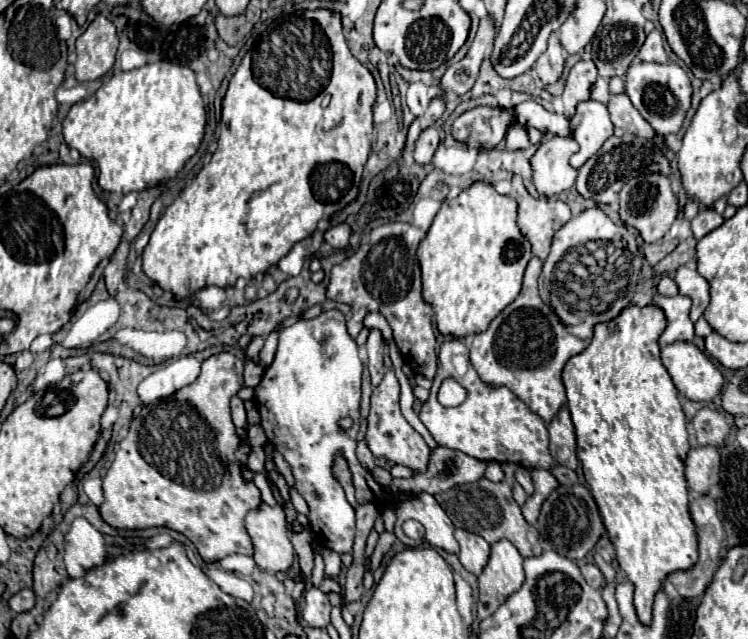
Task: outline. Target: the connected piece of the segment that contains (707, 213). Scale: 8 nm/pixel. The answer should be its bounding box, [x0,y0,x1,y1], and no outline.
[692,208,724,238]

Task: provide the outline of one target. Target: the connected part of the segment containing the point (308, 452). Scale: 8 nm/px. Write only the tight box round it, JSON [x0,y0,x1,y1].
[254,310,386,554]

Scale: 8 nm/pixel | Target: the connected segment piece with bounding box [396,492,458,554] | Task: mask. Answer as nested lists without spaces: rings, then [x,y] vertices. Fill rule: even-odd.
[[[416,494],[412,498],[402,500],[396,510],[396,528],[402,528],[406,520],[418,520],[424,528],[424,542],[436,548],[444,548],[446,552],[458,554],[458,542],[454,538],[454,524],[446,516],[446,512],[438,506],[434,496],[430,494]]]

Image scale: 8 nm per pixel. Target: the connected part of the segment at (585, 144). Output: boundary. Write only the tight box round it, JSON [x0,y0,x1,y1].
[570,100,614,168]

